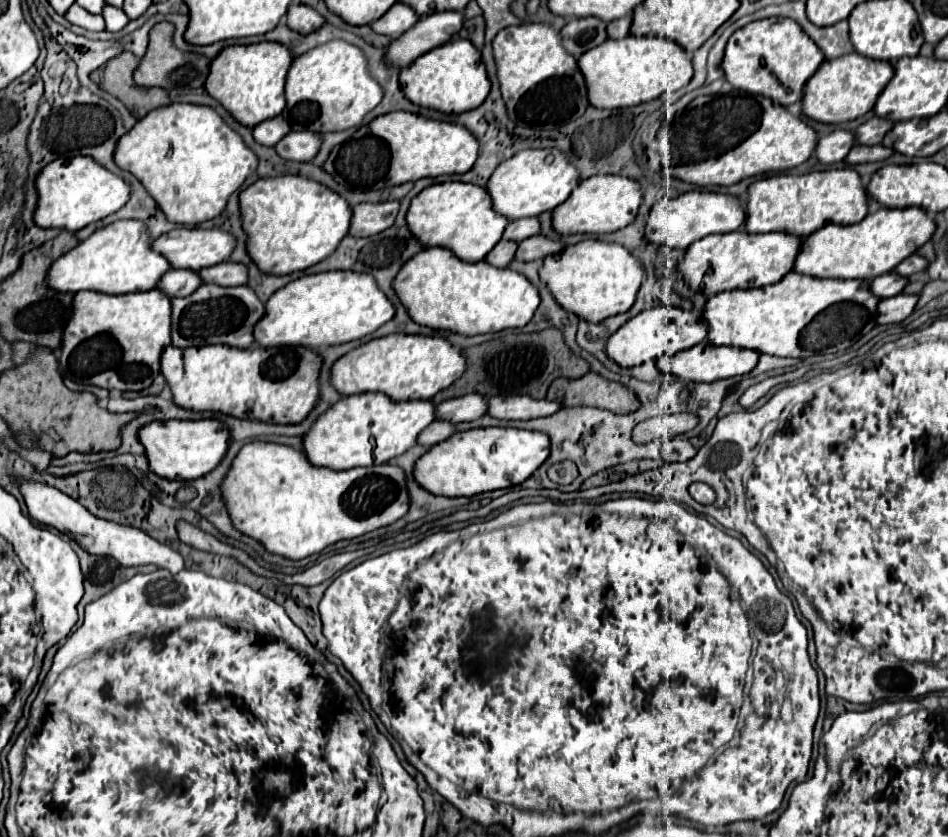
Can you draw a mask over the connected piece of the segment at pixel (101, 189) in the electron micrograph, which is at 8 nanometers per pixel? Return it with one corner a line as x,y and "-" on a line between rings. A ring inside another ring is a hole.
89,156
77,158
59,158
49,162
35,178
37,188
37,208
33,212
33,222
41,228
59,228
59,230
81,230
91,222
117,212
129,200
129,184
125,184
113,172
101,168

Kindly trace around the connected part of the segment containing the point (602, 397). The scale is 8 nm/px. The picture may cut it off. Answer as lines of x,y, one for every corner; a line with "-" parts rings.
587,372
577,380
555,380
547,398
557,400
561,406
593,406
613,414
629,414
639,408
637,398
617,382
609,382
595,372

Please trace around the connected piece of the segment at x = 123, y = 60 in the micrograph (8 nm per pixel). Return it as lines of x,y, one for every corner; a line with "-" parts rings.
121,52
101,68
91,72
91,80
105,92
119,98
135,118
143,118
147,112
169,104
167,92
161,88
139,88
133,84
133,68
137,58
131,52

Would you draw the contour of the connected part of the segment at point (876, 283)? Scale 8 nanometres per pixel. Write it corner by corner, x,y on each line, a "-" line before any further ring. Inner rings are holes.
887,272
887,274
881,274
869,282
869,292
875,294
877,298
891,298
895,294
901,294
905,284
907,284
907,278

